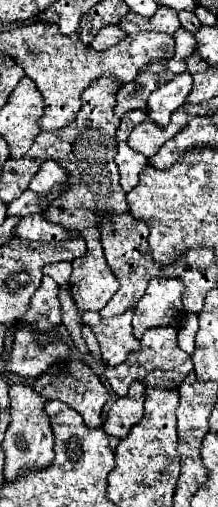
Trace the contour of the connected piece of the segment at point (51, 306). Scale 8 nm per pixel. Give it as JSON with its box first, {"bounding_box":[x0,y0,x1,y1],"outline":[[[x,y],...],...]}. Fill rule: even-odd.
{"bounding_box":[21,276,61,332],"outline":[[[43,276],[41,286],[31,298],[29,312],[21,316],[21,322],[27,322],[41,332],[49,332],[57,324],[61,324],[61,308],[59,308],[57,290],[59,290],[57,282],[49,276]]]}

